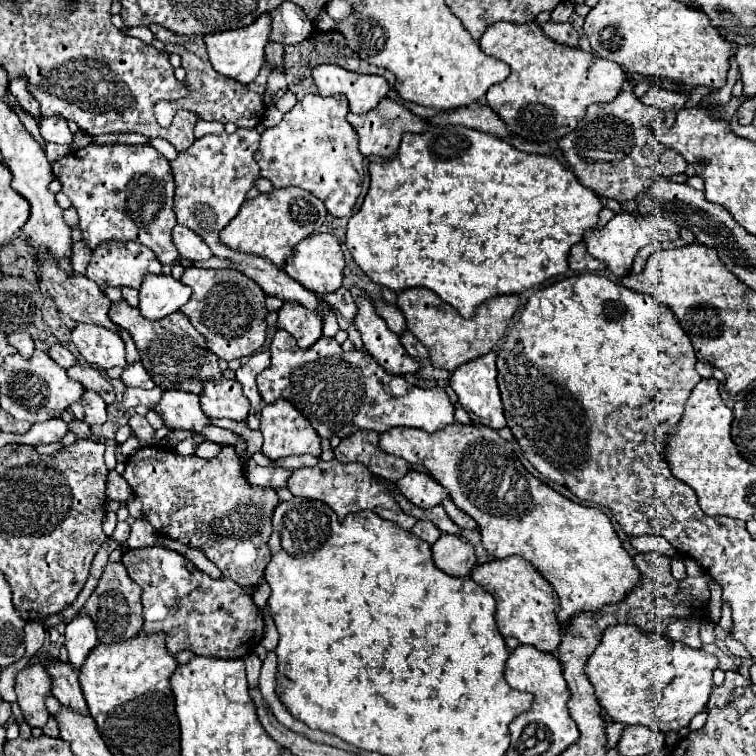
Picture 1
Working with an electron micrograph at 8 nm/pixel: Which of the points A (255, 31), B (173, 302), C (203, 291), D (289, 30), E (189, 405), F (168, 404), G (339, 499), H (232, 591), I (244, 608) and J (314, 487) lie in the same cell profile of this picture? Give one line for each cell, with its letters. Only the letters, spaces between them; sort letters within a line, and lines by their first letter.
A
B
C
D
E F
G J
H I

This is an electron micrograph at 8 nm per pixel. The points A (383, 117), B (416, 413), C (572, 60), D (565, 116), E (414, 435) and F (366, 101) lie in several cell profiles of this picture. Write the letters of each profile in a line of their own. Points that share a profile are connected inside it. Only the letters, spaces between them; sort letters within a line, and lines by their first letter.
A
B
C D
E
F

